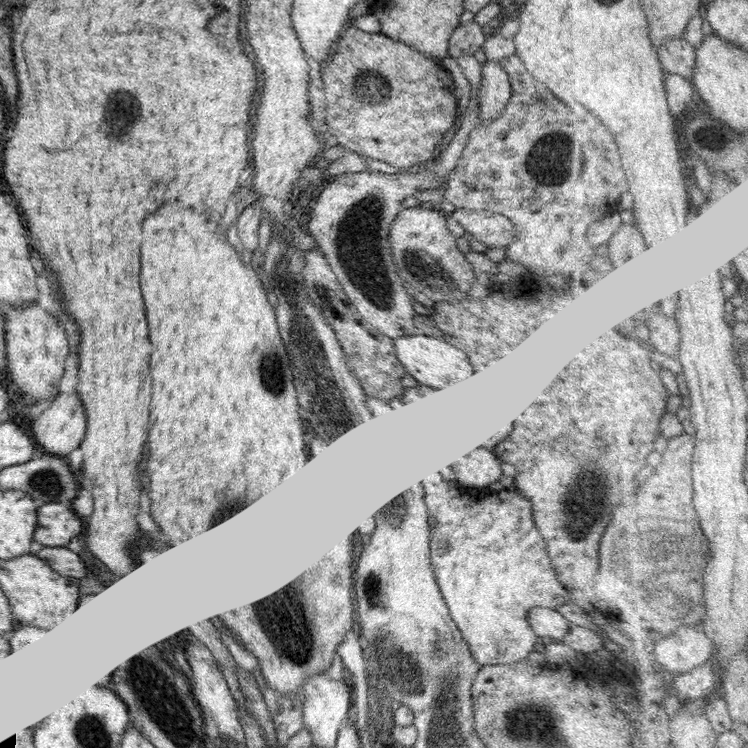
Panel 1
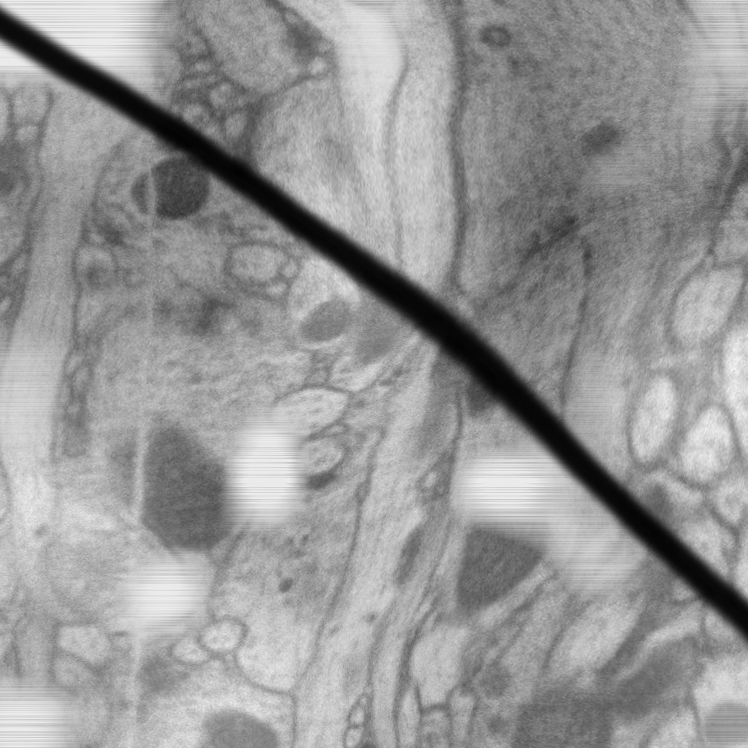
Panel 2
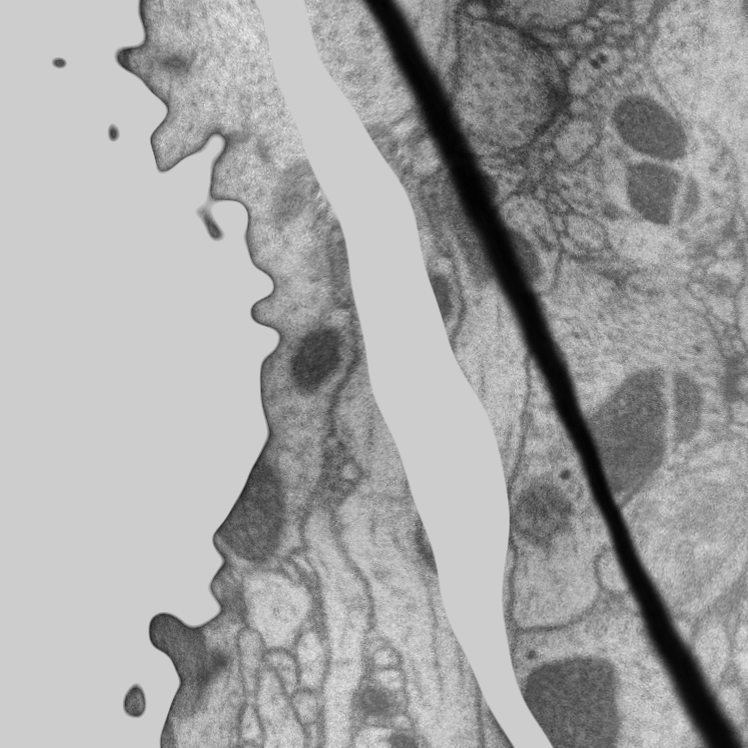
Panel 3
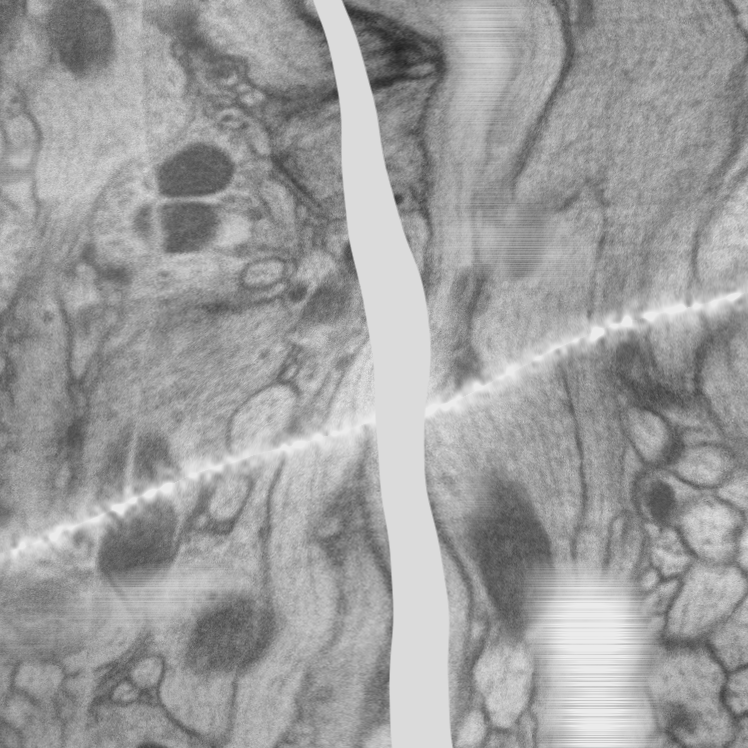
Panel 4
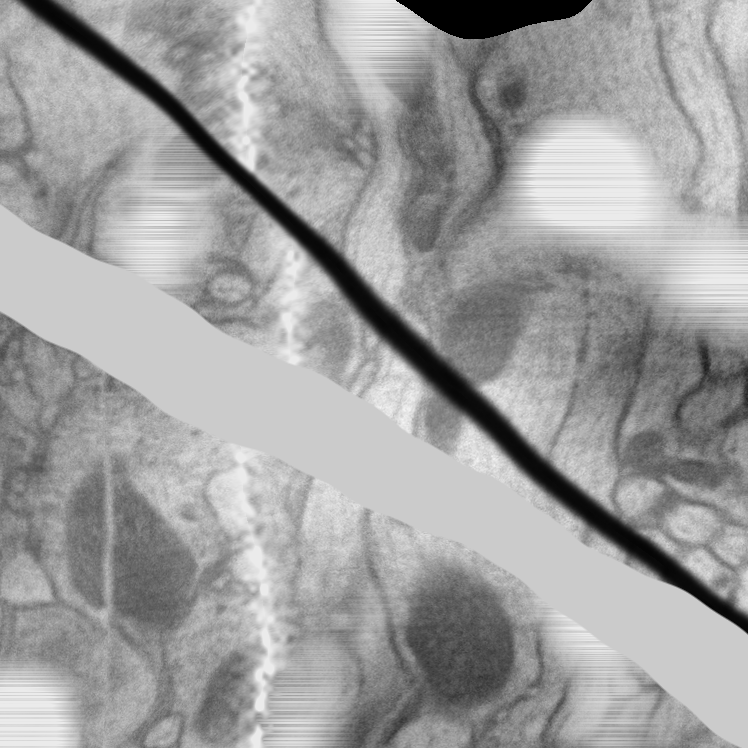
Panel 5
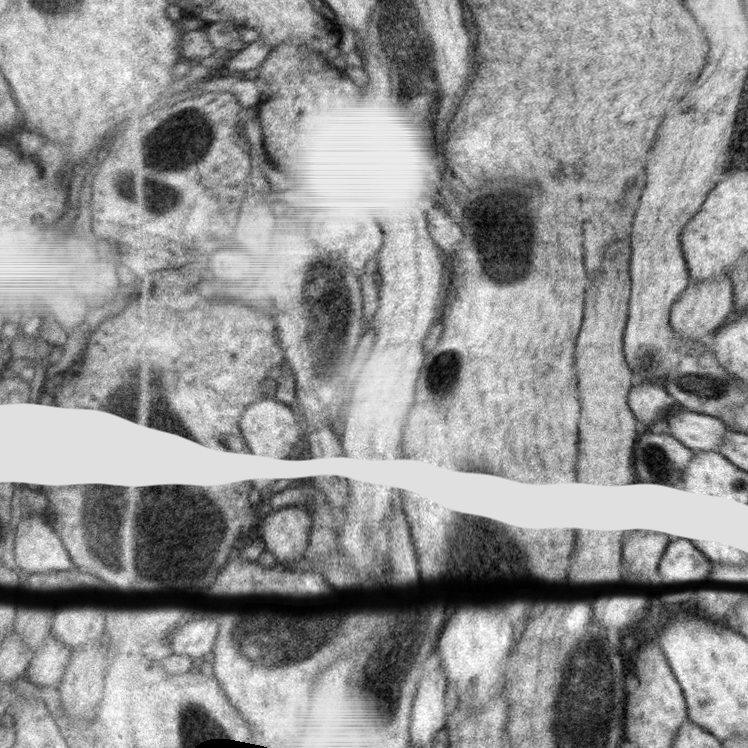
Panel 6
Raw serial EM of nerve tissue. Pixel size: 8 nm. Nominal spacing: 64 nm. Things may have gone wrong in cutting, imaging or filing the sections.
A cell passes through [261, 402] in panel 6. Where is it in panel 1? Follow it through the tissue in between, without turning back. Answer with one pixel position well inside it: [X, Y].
[435, 363]

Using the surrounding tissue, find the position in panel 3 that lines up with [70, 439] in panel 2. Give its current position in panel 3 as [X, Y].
[736, 388]

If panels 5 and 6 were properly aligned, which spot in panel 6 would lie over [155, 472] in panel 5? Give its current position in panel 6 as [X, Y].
[193, 393]

